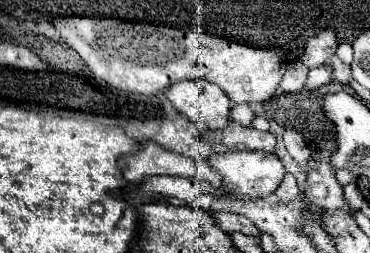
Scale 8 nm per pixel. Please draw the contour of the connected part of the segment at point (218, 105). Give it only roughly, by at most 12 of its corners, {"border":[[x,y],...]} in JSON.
{"border":[[202,79],[178,81],[164,95],[195,125],[220,131],[230,99]]}

